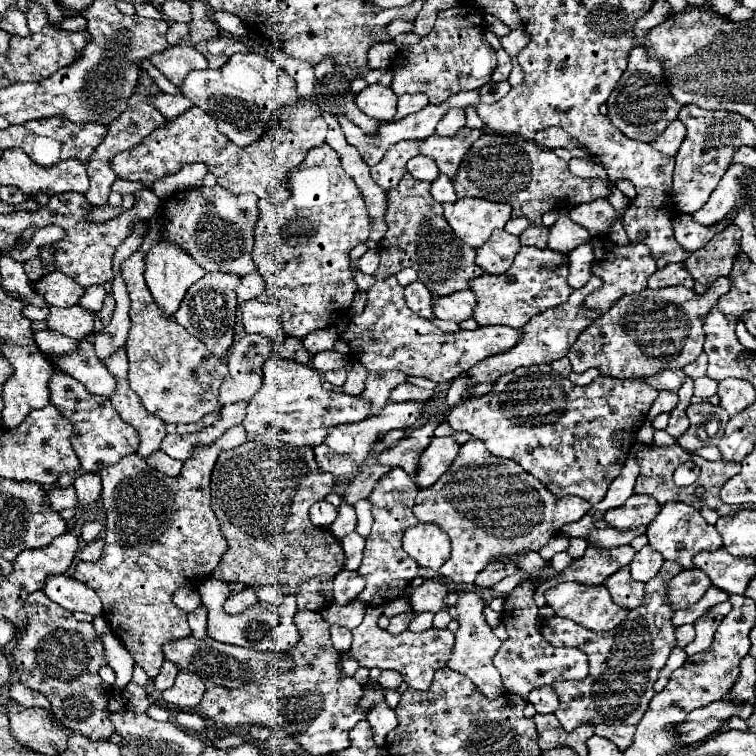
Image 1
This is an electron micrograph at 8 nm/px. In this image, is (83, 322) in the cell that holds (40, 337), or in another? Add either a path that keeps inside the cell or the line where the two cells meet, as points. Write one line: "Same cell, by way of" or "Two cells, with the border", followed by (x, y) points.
Two cells, with the border (48, 329), (54, 330), (55, 332), (60, 332), (61, 334), (63, 334), (63, 336), (68, 336), (69, 338), (77, 339), (78, 341)

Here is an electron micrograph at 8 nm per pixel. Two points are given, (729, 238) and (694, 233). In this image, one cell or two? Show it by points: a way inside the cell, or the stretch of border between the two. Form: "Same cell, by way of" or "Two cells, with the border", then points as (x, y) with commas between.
Two cells, with the border (692, 253), (702, 248), (717, 232), (722, 232), (727, 226), (732, 225)

